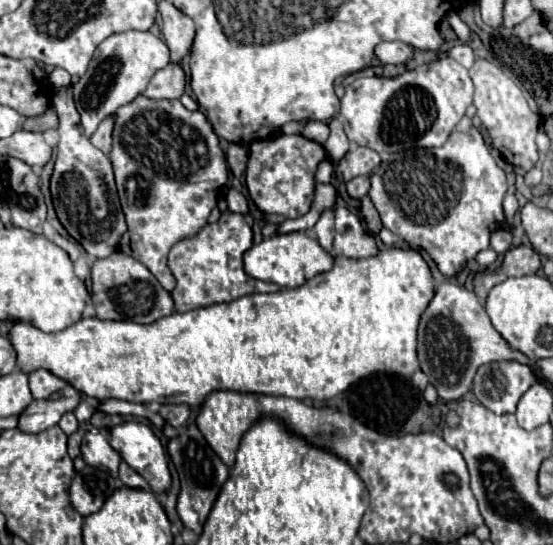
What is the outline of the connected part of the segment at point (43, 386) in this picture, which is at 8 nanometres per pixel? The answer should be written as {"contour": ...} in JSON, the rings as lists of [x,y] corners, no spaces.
{"contour":[[[35,370],[29,374],[29,388],[33,398],[49,398],[53,392],[65,388],[65,380],[51,374],[49,370]]]}

